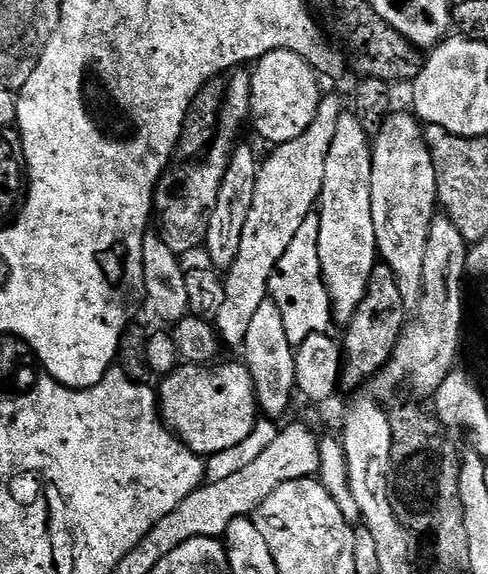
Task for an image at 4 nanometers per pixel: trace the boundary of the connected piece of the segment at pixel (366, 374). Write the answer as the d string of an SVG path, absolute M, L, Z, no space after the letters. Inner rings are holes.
M378 264L370 272L370 284L366 297L358 304L358 312L347 327L348 335L342 338L342 386L352 390L363 384L367 378L375 379L388 365L392 350L398 344L406 325L406 311L402 304L402 292L398 292L398 280L394 272L383 264Z

